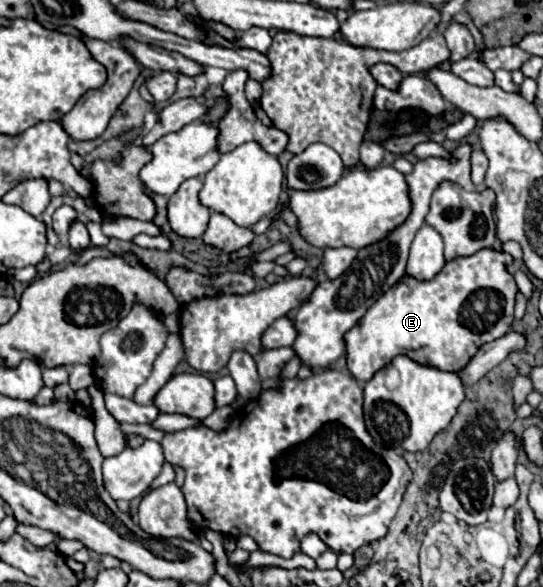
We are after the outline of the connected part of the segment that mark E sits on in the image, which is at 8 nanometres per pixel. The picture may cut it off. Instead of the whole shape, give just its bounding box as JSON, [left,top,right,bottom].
[344,248,518,382]

